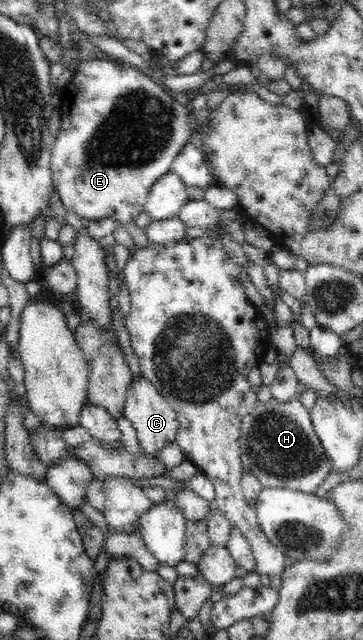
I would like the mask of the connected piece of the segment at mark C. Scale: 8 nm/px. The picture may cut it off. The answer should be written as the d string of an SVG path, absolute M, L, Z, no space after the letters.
M144 375L140 379L133 379L126 391L126 403L124 405L123 417L131 421L132 427L136 429L136 437L140 447L146 454L156 455L163 447L175 442L179 426L177 413L168 401L158 392Z

